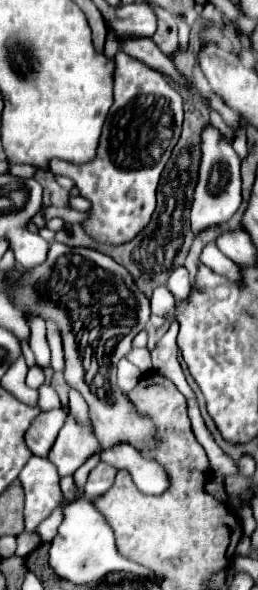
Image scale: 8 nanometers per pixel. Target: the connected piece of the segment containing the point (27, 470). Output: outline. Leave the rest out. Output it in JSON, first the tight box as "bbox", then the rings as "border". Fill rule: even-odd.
{"bbox":[16,456,62,556],"border":[[[32,456],[26,462],[26,466],[20,472],[20,482],[26,492],[26,508],[24,508],[24,532],[18,536],[16,554],[26,556],[36,546],[40,546],[40,536],[36,534],[36,528],[60,504],[62,492],[54,464],[48,458],[40,456]]]}

